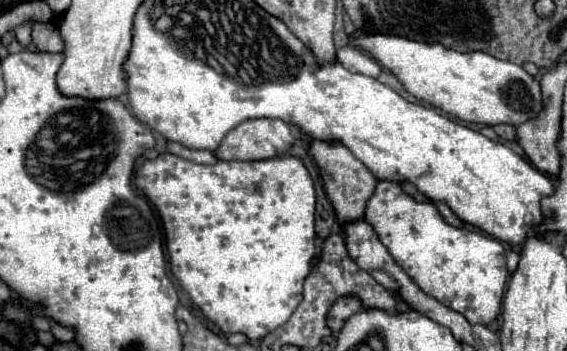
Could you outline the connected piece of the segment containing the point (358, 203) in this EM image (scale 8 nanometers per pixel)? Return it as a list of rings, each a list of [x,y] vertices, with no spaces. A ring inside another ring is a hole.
[[[315,139],[309,145],[309,153],[313,155],[313,159],[315,159],[317,167],[319,167],[321,179],[325,183],[327,197],[331,199],[331,203],[335,207],[339,223],[355,221],[355,219],[363,217],[365,203],[369,201],[369,197],[375,191],[377,177],[357,157],[353,157],[353,153],[341,141],[319,141],[319,139]]]

